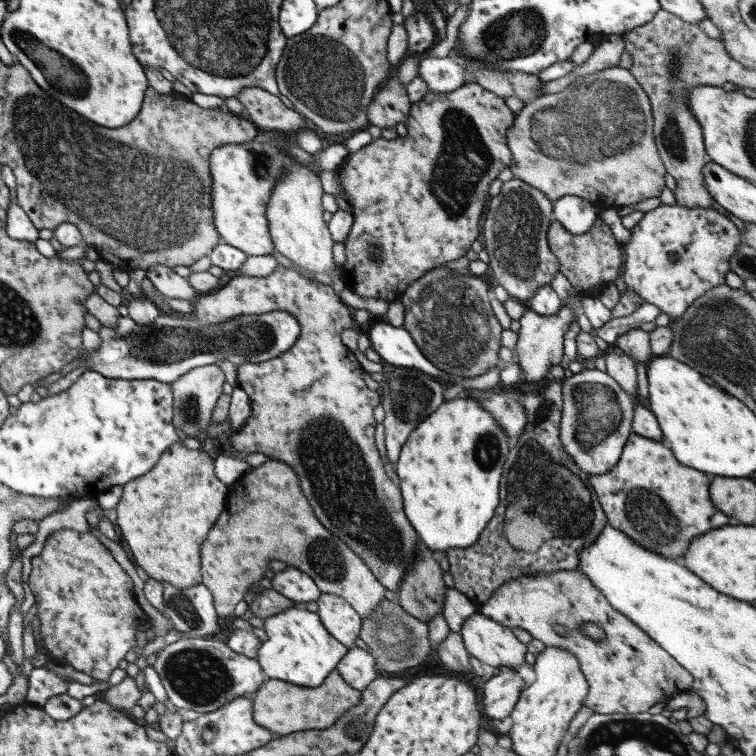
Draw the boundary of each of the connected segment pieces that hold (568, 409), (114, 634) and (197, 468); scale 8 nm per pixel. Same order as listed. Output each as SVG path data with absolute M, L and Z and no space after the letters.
M581 370L571 378L561 382L563 392L563 410L561 410L561 426L559 438L569 456L573 456L575 464L591 476L605 474L611 470L627 444L629 434L633 434L633 396L629 396L607 372L599 370Z
M67 528L51 532L51 534L43 540L43 546L41 546L39 554L31 558L29 588L31 588L31 592L33 592L33 594L37 596L37 600L39 600L37 612L35 612L35 616L37 616L37 620L39 620L39 638L41 638L41 642L43 642L43 646L47 648L47 654L49 654L57 664L61 664L61 666L73 666L77 672L83 672L83 674L89 674L91 678L97 678L97 680L101 680L101 682L107 682L107 680L109 680L109 674L111 674L115 668L119 668L119 666L117 666L119 660L125 660L125 654L127 654L129 650L139 650L139 644L137 644L137 638L135 638L135 636L137 636L137 632L139 632L139 626L149 624L149 616L145 616L145 612L141 612L139 606L135 604L131 578L129 578L129 576L123 572L123 568L113 560L111 552L109 552L105 546L101 546L101 544L97 542L95 536L91 536L91 534L87 534L87 532L67 530Z
M171 444L157 464L143 476L133 478L121 488L121 498L115 506L121 538L125 540L135 566L179 590L201 584L201 546L203 540L225 510L227 486L213 474L213 460L205 450L187 450L181 444Z

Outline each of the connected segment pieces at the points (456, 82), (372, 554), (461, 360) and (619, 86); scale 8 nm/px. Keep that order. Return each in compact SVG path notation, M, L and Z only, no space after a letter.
M423 58L419 64L419 78L427 84L427 92L453 92L471 82L465 68L451 58Z
M279 264L279 268L277 268L273 274L265 276L265 278L249 278L249 276L225 278L223 286L219 286L217 290L197 296L197 302L195 302L195 306L193 306L193 314L199 318L201 324L217 324L217 322L223 322L223 320L233 318L233 316L239 316L239 314L265 314L265 312L271 312L271 310L287 310L287 312L291 312L291 314L297 318L299 326L301 326L301 334L299 334L299 338L295 340L295 344L293 344L287 352L283 352L281 356L271 358L271 360L265 360L265 362L259 362L259 364L239 364L239 366L237 366L237 382L239 382L237 386L247 392L247 396L249 396L249 400L251 400L251 414L249 414L249 418L245 420L245 426L231 438L231 444L233 444L237 450L243 450L243 452L249 452L249 454L261 452L261 454L269 456L271 460L277 460L277 462L283 462L283 464L291 466L291 468L295 470L297 478L299 478L299 488L301 488L301 492L303 492L303 496L305 496L305 500L307 500L307 504L309 504L309 508L311 508L311 512L313 512L313 516L315 516L315 520L317 520L329 534L333 534L335 538L339 538L341 542L345 542L347 548L373 572L373 576L377 578L377 582L379 582L381 586L385 586L385 590L399 592L399 586L401 586L401 582L403 582L403 576L411 570L411 566L413 566L415 560L417 560L417 550L419 550L419 546L421 546L421 540L417 538L413 526L407 522L407 518L405 518L405 514L403 514L403 502L401 502L399 486L393 484L393 482L387 478L387 474L383 472L381 456L379 456L379 452L377 452L377 448L375 448L375 426L377 426L377 420L375 420L375 416L373 416L373 410L381 404L381 394L365 388L365 384L363 384L363 380L361 380L363 370L359 368L359 362L353 358L353 352L351 352L345 344L341 344L341 336L339 336L341 330L345 330L345 328L357 328L355 322L351 320L351 312L347 312L347 310L343 310L343 308L339 306L339 298L331 292L331 286L323 286L323 284L317 284L317 282L309 282L309 280L301 278L297 272L283 268L281 264Z
M435 268L425 272L419 280L411 282L399 300L405 306L405 322L403 328L413 336L415 344L423 352L423 356L437 366L439 370L453 374L455 380L461 378L477 378L485 372L491 376L497 372L497 352L501 348L501 326L489 308L489 286L485 286L477 276L461 276L457 272Z
M619 66L587 74L573 80L563 92L533 98L513 120L507 130L507 146L511 152L511 172L521 182L541 190L551 202L577 196L587 202L601 200L607 206L623 208L647 198L655 198L665 188L665 166L659 158L653 136L651 102L633 80L629 70Z

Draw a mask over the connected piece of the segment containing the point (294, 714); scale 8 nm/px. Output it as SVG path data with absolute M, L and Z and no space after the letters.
M333 670L317 688L303 688L303 686L291 686L287 682L267 680L257 688L251 706L253 706L253 722L257 722L257 726L269 730L271 734L287 736L305 730L325 730L333 726L349 708L355 708L359 702L361 702L361 690L351 688L339 676L339 672Z

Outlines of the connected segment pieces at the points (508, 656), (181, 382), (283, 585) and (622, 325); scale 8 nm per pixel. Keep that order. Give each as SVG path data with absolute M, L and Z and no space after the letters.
M475 612L461 626L461 638L467 652L479 662L497 668L511 668L517 672L525 664L527 648L513 632L487 616Z
M215 364L193 368L193 370L189 370L189 374L183 374L181 378L177 378L177 382L169 384L171 392L173 392L173 426L177 430L181 430L185 436L199 438L201 432L207 430L215 402L223 396L221 394L223 384L225 384L225 376L223 376L221 368Z
M285 566L285 570L275 572L275 576L271 578L271 586L273 590L277 590L279 594L287 596L293 602L317 602L317 598L321 596L321 590L317 588L317 584L303 574L299 568L293 566Z
M641 302L641 306L637 306L629 316L621 316L621 318L613 318L611 322L603 324L601 328L595 328L595 336L603 338L605 342L615 342L619 334L625 334L629 330L639 330L639 326L643 322L655 322L655 318L661 314L663 310L655 304L649 302Z

